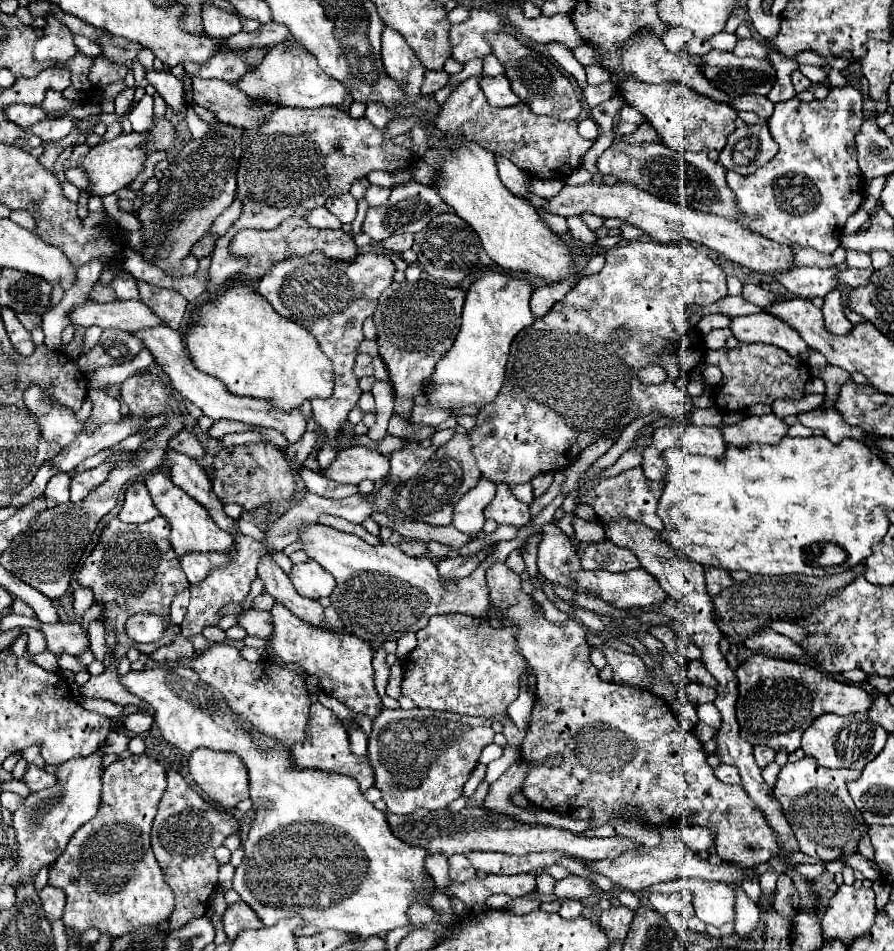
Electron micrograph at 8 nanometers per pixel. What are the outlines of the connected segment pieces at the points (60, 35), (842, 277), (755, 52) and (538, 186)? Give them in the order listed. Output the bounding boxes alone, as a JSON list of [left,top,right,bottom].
[[34,16,78,60],[836,268,872,288],[732,38,770,58],[530,178,564,198]]

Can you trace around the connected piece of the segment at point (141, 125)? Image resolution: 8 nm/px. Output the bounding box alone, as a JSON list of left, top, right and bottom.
[130,96,154,132]

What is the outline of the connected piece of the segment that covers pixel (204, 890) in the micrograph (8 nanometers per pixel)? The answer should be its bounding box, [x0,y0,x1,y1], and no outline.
[152,770,240,930]

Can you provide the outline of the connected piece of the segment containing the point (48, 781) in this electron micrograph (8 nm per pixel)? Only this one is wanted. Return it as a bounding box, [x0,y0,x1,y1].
[22,764,54,792]

